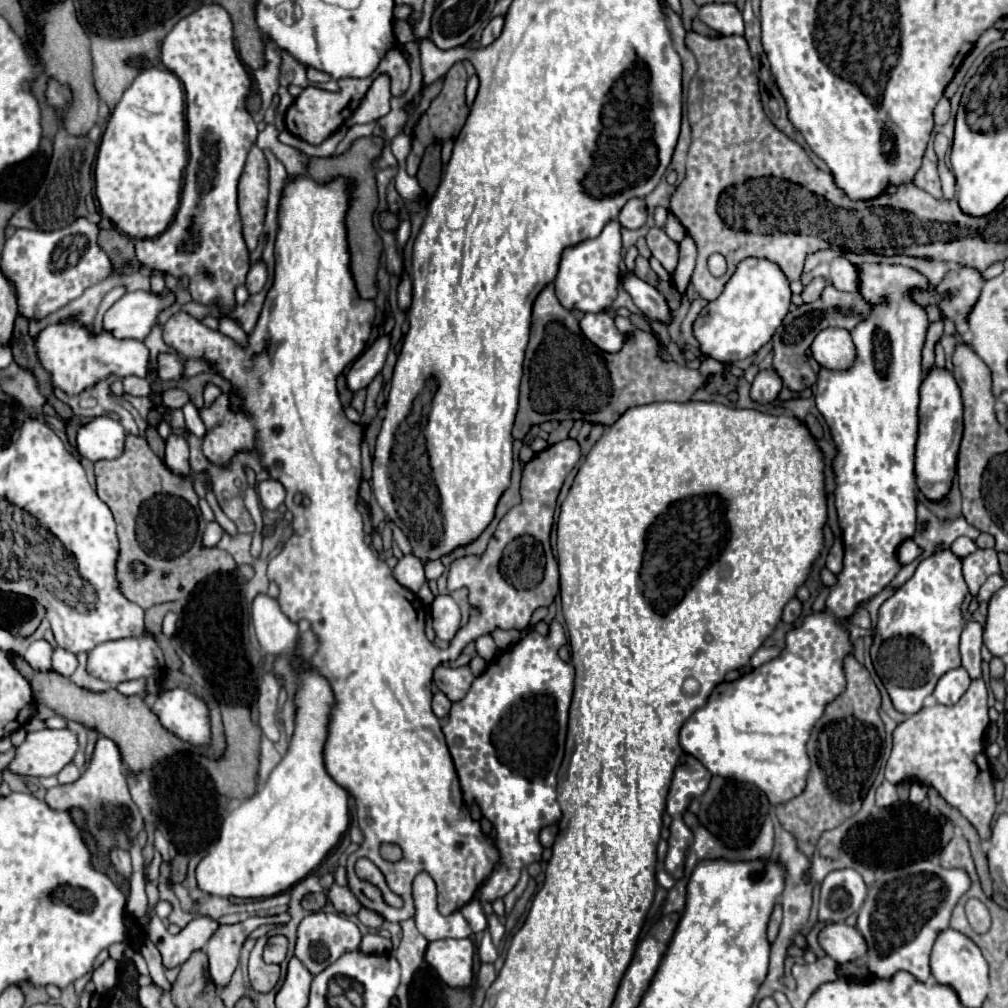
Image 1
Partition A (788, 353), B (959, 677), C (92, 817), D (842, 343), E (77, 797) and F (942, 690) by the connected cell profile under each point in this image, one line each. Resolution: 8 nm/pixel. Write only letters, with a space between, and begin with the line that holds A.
A
B F
C E
D

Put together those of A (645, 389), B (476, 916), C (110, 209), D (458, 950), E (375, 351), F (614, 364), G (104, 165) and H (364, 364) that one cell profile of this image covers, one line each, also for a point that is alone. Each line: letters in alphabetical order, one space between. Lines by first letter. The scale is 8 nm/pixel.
A F
B
C G
D
E H

